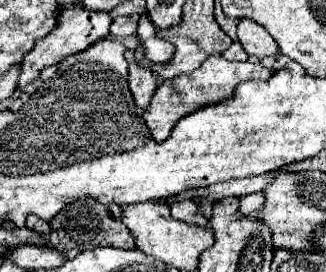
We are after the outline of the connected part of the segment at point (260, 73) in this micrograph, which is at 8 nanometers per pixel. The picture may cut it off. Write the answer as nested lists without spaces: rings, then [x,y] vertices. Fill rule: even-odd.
[[[210,55],[196,71],[188,73],[188,75],[180,75],[174,79],[164,81],[162,85],[158,85],[148,109],[144,111],[144,121],[150,129],[150,135],[160,143],[164,139],[168,139],[172,127],[176,125],[178,119],[182,119],[184,115],[210,105],[210,103],[218,103],[226,97],[230,97],[236,89],[238,83],[248,81],[248,79],[270,79],[270,75],[274,73],[274,69],[268,69],[260,63],[250,63],[250,61],[226,61],[222,55]]]

